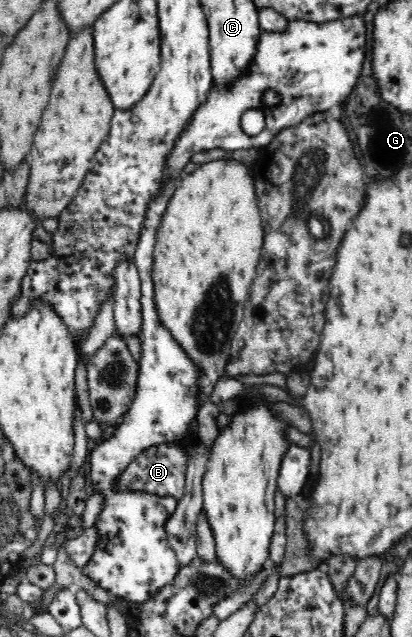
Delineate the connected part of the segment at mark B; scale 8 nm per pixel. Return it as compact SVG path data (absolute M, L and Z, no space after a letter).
M178 444L152 445L139 452L119 475L121 490L138 490L159 497L171 496L176 502L182 502L186 495L186 469L188 451Z

